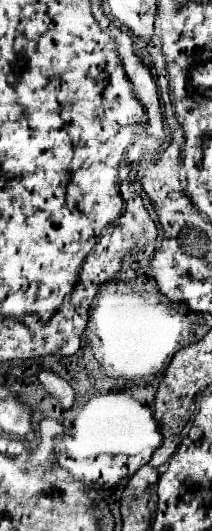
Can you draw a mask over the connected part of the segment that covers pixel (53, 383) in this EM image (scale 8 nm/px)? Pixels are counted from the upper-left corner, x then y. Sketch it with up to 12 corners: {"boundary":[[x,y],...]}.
{"boundary":[[52,371],[38,375],[41,386],[59,400],[63,411],[73,406],[74,390]]}

